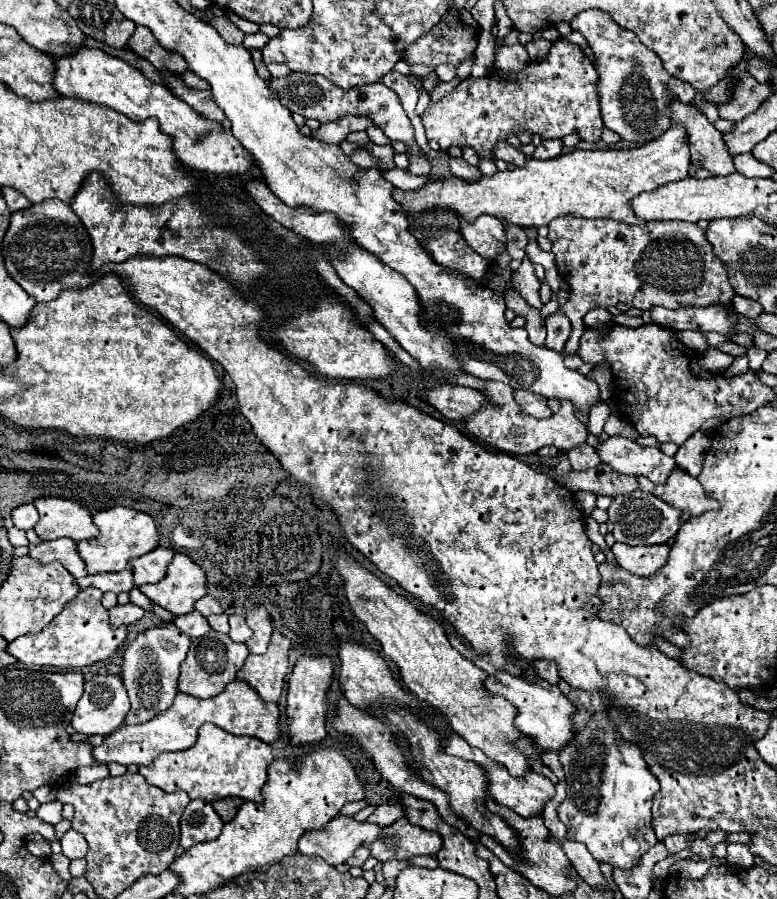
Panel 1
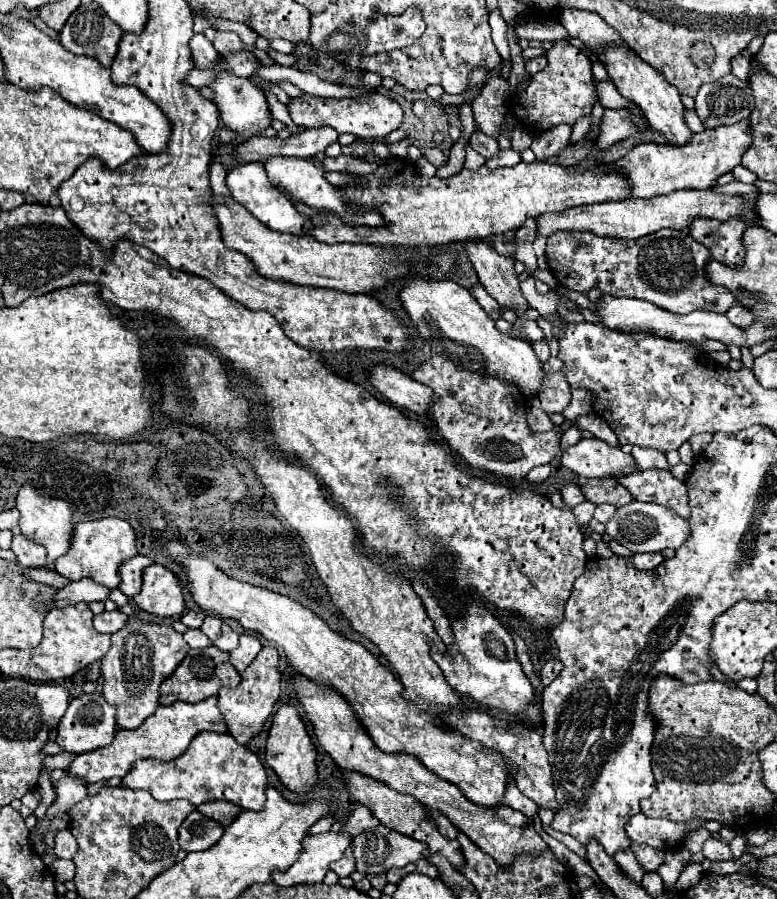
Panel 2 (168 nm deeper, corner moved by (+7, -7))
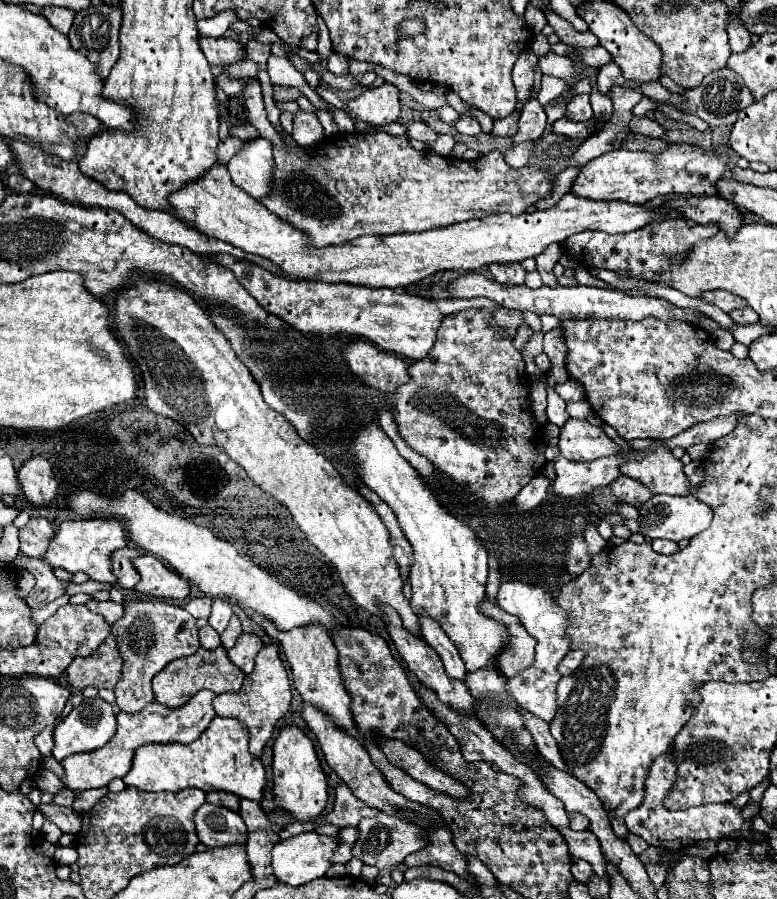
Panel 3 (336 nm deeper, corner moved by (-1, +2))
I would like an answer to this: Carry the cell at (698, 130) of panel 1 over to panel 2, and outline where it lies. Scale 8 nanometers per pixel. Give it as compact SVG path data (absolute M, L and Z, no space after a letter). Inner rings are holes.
M609 45L601 55L599 55L601 63L605 65L611 81L615 83L615 87L619 89L619 93L625 97L625 99L631 99L635 101L647 121L649 121L649 127L657 133L661 133L669 145L687 145L693 137L693 131L687 127L685 123L685 107L681 103L681 95L679 91L669 83L665 81L665 77L653 69L651 65L647 65L637 53L629 53L629 49L619 49L615 45Z

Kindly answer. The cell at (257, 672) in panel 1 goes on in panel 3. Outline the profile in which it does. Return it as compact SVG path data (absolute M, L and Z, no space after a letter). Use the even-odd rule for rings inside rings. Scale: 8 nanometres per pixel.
M267 644L259 650L255 658L255 670L245 676L243 688L237 694L219 694L213 700L213 708L217 716L237 718L247 726L249 732L249 752L253 756L261 756L263 746L271 740L271 736L277 732L279 720L287 714L291 702L291 686L285 672L285 666L279 658L279 650L275 644Z

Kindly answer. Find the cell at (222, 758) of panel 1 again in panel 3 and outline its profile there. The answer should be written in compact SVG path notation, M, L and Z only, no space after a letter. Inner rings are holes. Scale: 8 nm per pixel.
M215 716L209 728L191 744L147 744L137 748L131 772L123 778L123 782L147 792L177 792L191 786L201 788L207 802L227 806L229 810L237 812L239 798L261 800L265 786L265 768L259 758L249 754L247 740L249 736L241 722L235 718Z

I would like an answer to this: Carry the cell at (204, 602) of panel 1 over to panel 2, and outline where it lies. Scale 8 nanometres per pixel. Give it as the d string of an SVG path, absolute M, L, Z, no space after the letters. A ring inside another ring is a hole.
M187 611L187 613L183 613L181 623L187 625L187 627L199 627L203 623L205 615L207 615L205 611Z

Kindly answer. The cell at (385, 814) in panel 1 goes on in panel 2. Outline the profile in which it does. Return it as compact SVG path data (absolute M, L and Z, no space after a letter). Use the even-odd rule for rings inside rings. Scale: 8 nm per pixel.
M359 805L359 807L349 815L343 831L351 833L351 835L355 837L355 835L361 835L361 833L365 833L365 831L369 831L369 829L375 829L377 825L379 825L379 821L373 817L373 813L369 813L369 809L365 809L365 805Z

